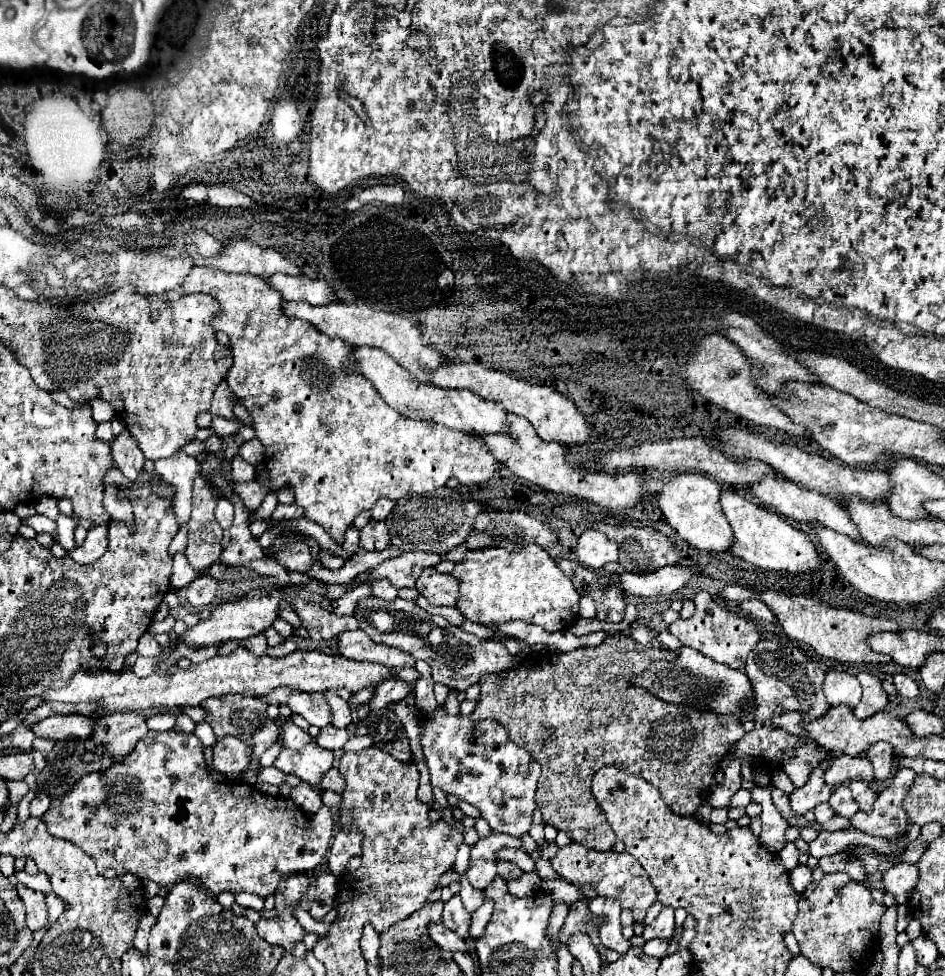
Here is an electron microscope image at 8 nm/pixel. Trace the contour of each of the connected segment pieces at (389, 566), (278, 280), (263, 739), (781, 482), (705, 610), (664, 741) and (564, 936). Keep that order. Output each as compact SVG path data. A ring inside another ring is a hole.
M403 552L399 558L385 560L369 572L369 582L387 578L395 588L413 588L423 568L437 566L445 558L429 552Z
M273 274L267 284L277 290L285 300L307 300L309 304L325 304L335 296L331 284L323 280L311 280L307 276Z
M221 696L221 698L209 698L207 702L201 702L201 708L209 712L207 722L213 726L215 736L235 736L239 740L245 740L247 744L261 744L255 746L257 754L267 750L269 746L277 744L281 740L281 728L279 724L265 714L267 704L257 698L245 698L245 696Z
M765 474L759 482L751 484L749 492L753 492L753 496L759 498L763 506L769 506L769 508L777 510L785 518L799 520L799 522L805 522L805 524L809 524L809 522L821 522L821 524L825 524L831 530L847 534L853 540L859 540L857 526L851 522L847 510L843 506L839 506L839 502L835 502L833 498L823 498L823 494L819 494L819 492L803 490L803 486L799 486L797 482L791 482L789 478L785 478L781 474Z
M697 596L695 614L689 620L675 620L673 624L669 624L669 632L673 632L673 636L677 636L683 646L689 646L689 648L713 658L715 662L727 664L731 668L743 668L749 652L759 642L757 626L749 618L743 618L735 612L721 608L713 600L713 596Z
M611 634L593 648L581 646L573 652L531 652L521 658L521 662L513 670L503 672L501 684L501 674L483 674L483 682L479 682L481 696L471 714L471 720L479 722L495 718L501 726L505 726L511 740L525 748L541 764L543 782L537 786L537 806L543 814L543 822L567 832L573 842L579 842L587 848L613 848L613 830L607 826L603 810L599 810L591 792L591 778L599 768L615 764L633 776L645 778L659 790L661 798L675 814L691 816L695 808L705 802L711 778L715 776L719 762L727 754L727 750L745 734L739 718L735 716L717 716L687 706L667 704L647 690L633 688L631 678L645 672L647 666L655 660L673 662L675 652L663 650L659 646L645 648L627 634Z
M579 900L569 906L569 914L563 922L563 928L561 928L557 940L561 944L567 944L573 934L587 934L587 924L593 924L595 928L599 928L603 924L603 920L605 918L591 914L587 900Z

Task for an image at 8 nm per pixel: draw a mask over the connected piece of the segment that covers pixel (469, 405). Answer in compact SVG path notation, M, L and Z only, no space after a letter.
M355 346L353 348L353 362L359 366L363 376L375 386L375 390L383 396L387 404L391 404L399 414L413 418L413 420L433 420L453 430L475 432L475 434L505 434L507 432L507 412L503 406L495 402L487 402L485 398L477 398L471 390L445 390L433 384L423 384L409 376L409 372L399 366L391 356L383 350L375 350L369 346Z

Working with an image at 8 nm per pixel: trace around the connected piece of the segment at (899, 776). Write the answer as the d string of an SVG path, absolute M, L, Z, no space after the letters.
M899 768L895 778L891 780L891 784L879 794L879 798L875 800L873 812L867 814L863 818L863 812L855 814L855 818L851 818L851 828L853 830L861 830L867 832L871 836L881 836L881 838L891 838L903 830L907 830L909 826L909 818L901 806L905 794L909 792L911 784L915 782L917 774L913 770L907 768Z

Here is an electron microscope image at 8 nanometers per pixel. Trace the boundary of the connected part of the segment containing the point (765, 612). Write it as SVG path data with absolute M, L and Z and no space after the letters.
M757 598L755 600L747 600L747 602L741 602L739 606L741 606L741 610L745 610L753 618L759 618L759 620L765 620L765 622L775 622L775 616L767 608L767 604L761 602L761 600L757 600Z

